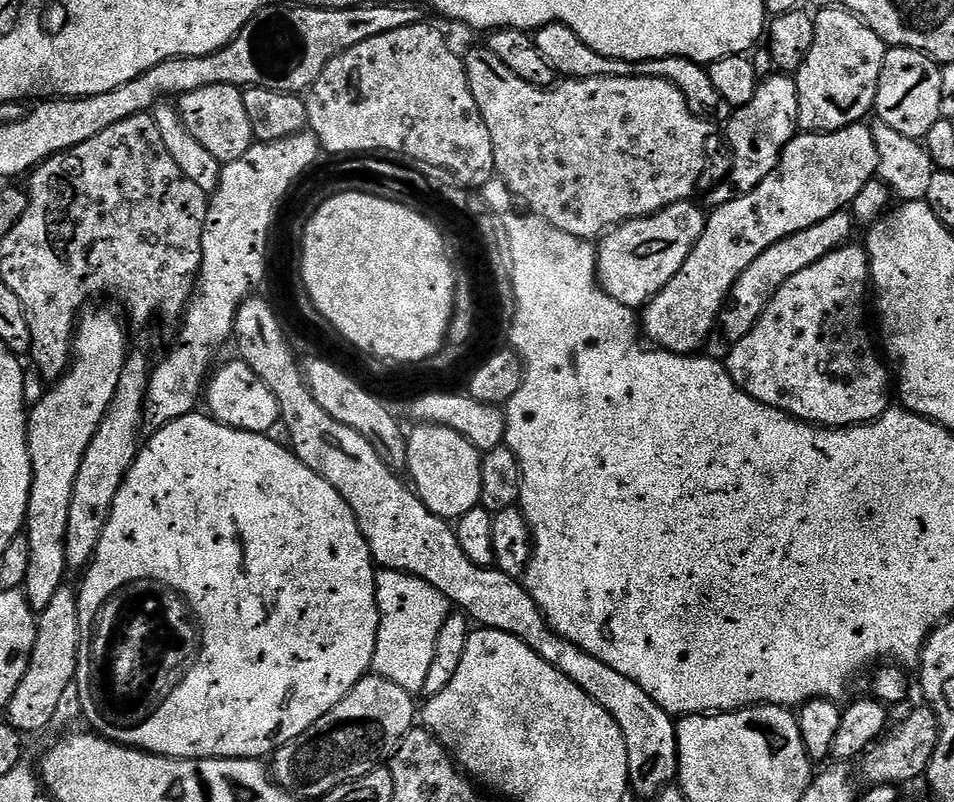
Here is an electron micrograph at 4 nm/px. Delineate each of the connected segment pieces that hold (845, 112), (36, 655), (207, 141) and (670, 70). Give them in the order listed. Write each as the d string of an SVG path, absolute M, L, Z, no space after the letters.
M821 8L814 19L814 46L794 74L798 90L796 123L801 133L837 132L861 123L864 115L875 109L878 78L888 48L867 22L844 8Z
M60 587L50 606L38 614L36 641L28 673L22 682L18 682L14 698L10 698L6 720L21 734L40 732L54 724L58 702L62 702L66 686L77 679L76 667L80 664L80 602L77 589L68 587Z
M232 84L202 86L202 90L190 90L178 98L178 111L186 130L194 134L194 139L218 158L223 166L242 158L250 150L256 135L250 130L250 117L246 114L244 93Z
M547 24L545 28L535 29L534 39L542 58L546 58L546 62L550 62L550 66L561 77L585 80L599 76L657 76L670 82L682 92L690 110L696 116L710 118L713 125L720 124L720 126L727 125L728 119L732 117L734 109L726 103L722 94L718 94L718 90L714 90L714 84L708 78L707 67L703 64L696 64L681 56L639 62L606 58L590 50L590 46L586 46L586 42L582 42L582 38L578 38L578 34L574 34L574 30L570 30L564 24Z

